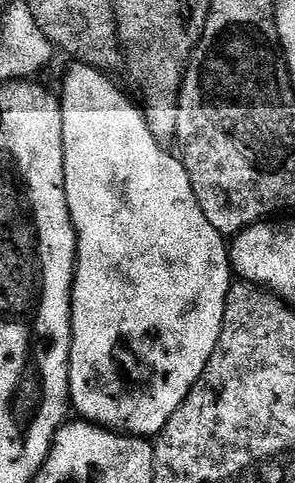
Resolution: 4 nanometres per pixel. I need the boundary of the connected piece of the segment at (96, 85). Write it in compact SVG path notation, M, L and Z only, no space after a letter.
M74 65L74 68L66 75L66 80L62 83L62 91L60 90L60 102L62 104L62 140L64 141L64 189L66 190L66 200L68 201L68 209L70 210L70 220L74 226L74 232L78 234L78 262L74 272L74 291L70 294L70 397L69 402L74 403L74 407L79 411L83 420L89 421L95 425L101 425L107 429L113 429L119 433L125 433L131 437L157 437L161 435L164 425L168 425L168 421L172 417L172 413L176 413L176 409L180 409L180 405L188 397L188 393L196 385L198 378L204 373L204 369L208 365L208 361L212 357L212 353L216 349L216 345L220 341L220 333L222 332L222 322L224 321L224 313L226 312L226 300L232 294L230 288L230 279L232 280L232 268L230 265L230 252L228 250L227 240L216 229L212 229L212 225L208 221L208 217L204 217L204 209L200 209L200 201L196 201L196 193L192 189L192 181L188 177L184 164L177 154L169 155L165 151L163 144L153 135L151 124L148 122L147 116L142 116L132 104L126 100L126 95L113 83L109 74L103 73L95 67L85 65Z

